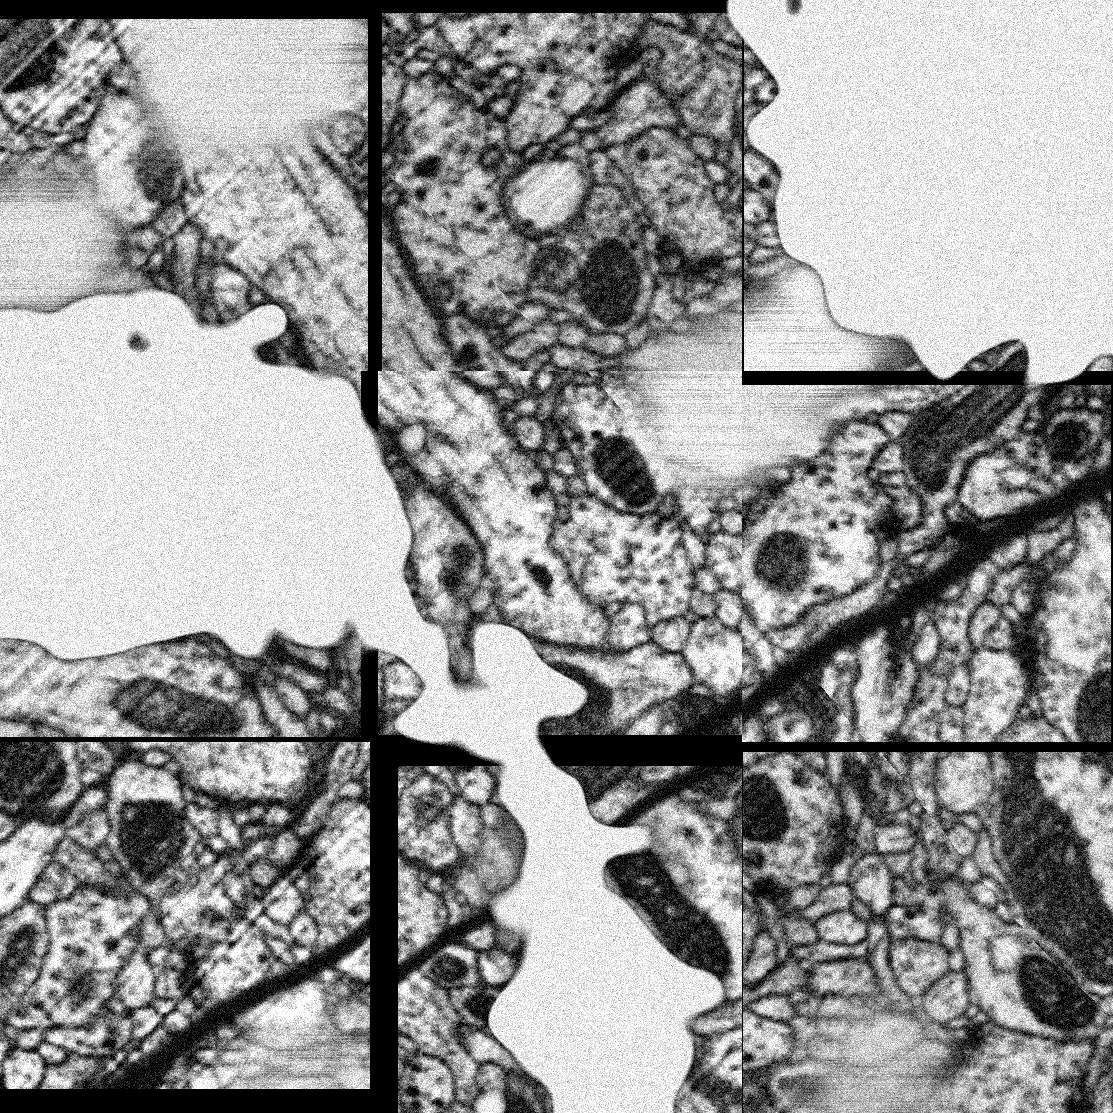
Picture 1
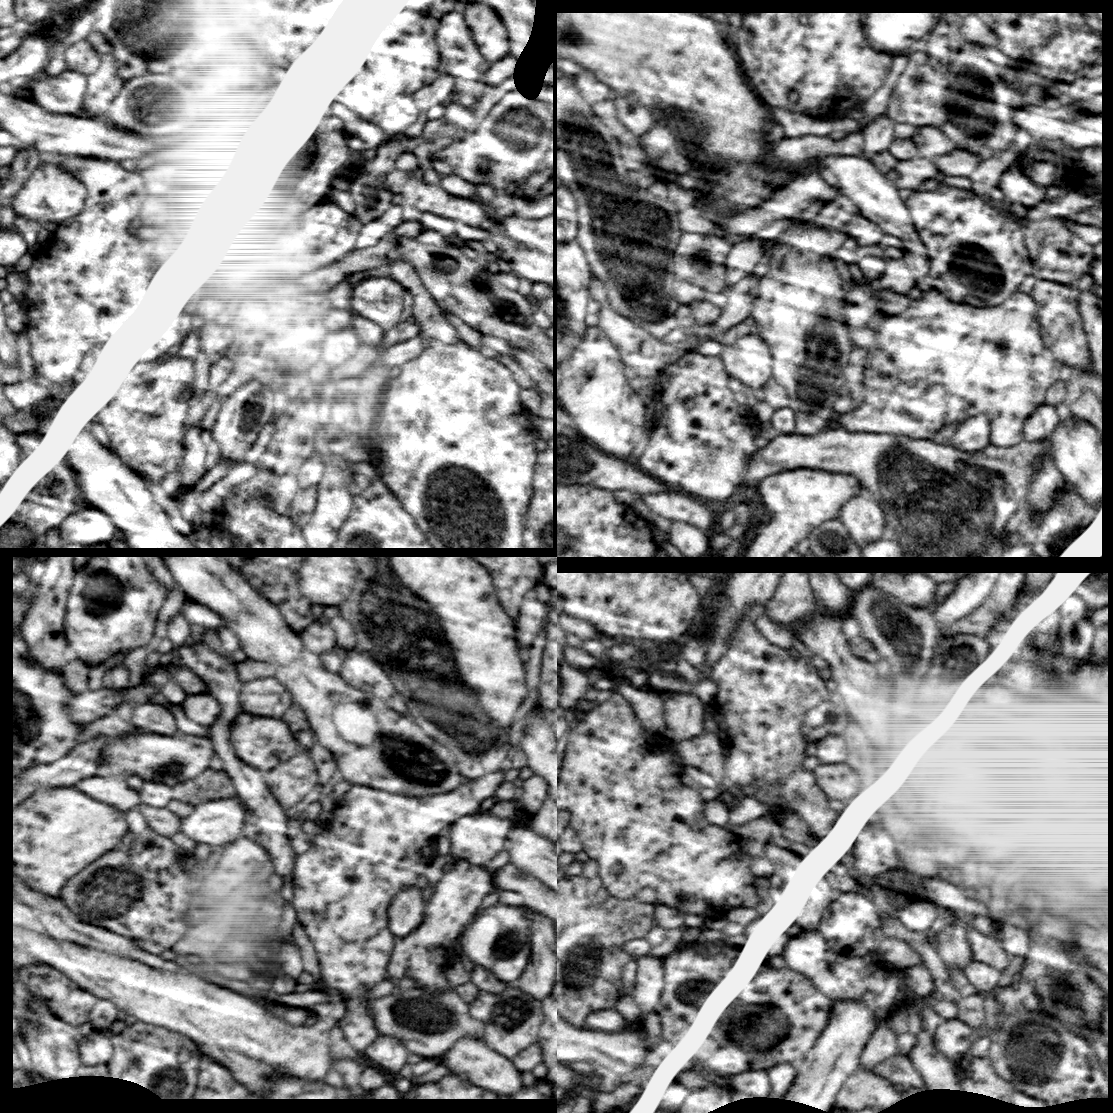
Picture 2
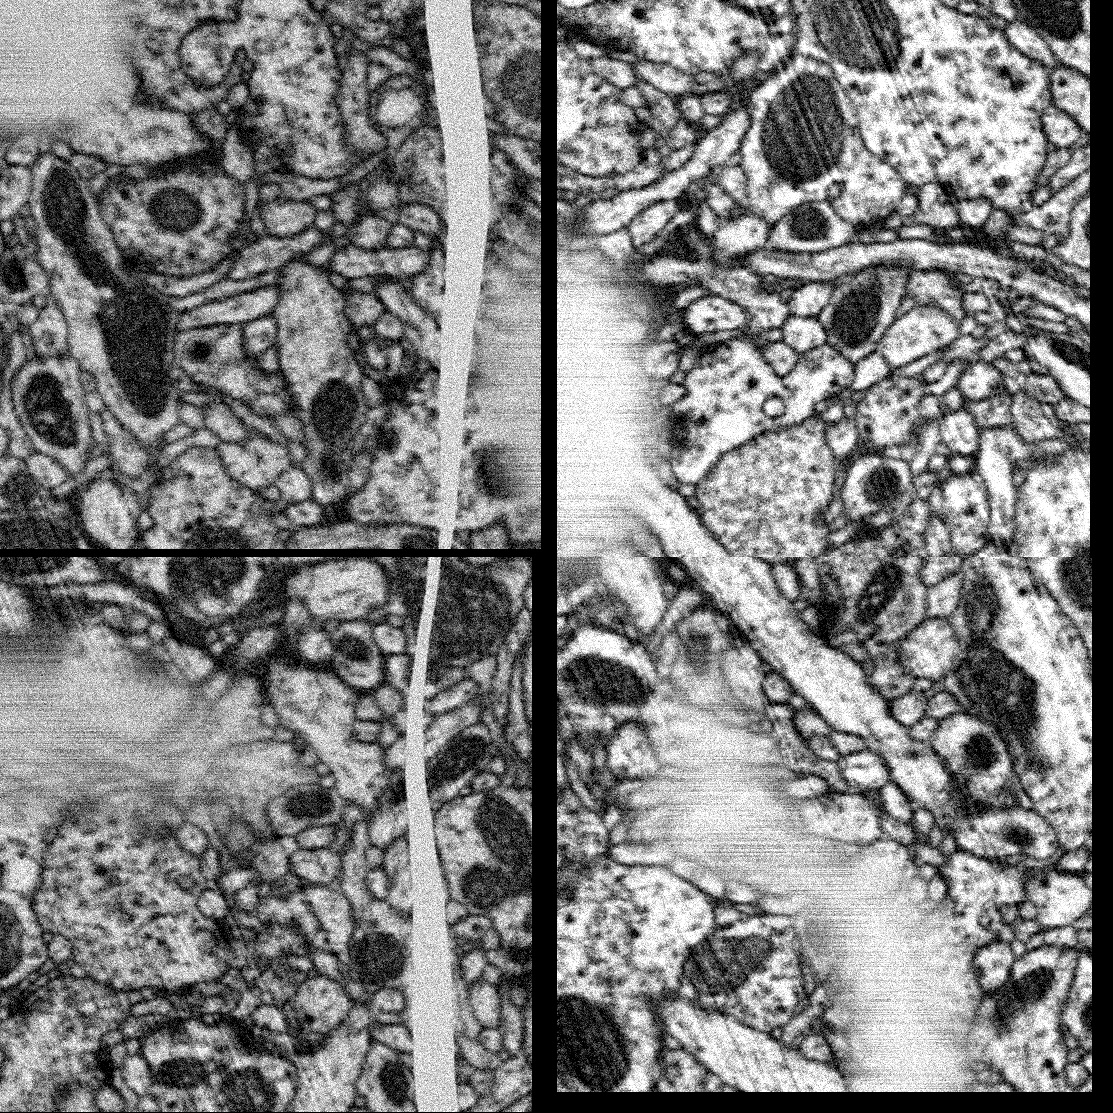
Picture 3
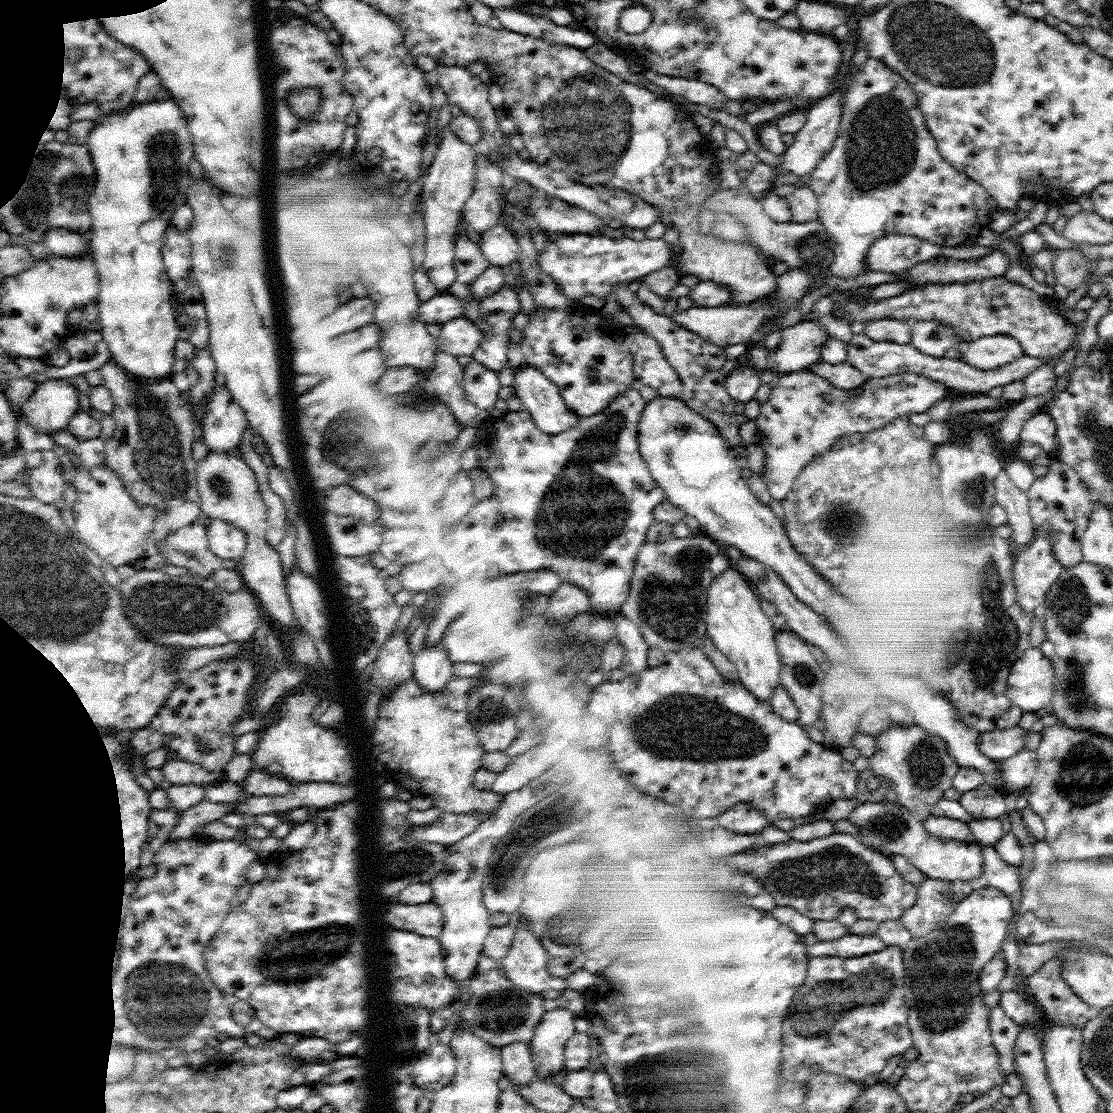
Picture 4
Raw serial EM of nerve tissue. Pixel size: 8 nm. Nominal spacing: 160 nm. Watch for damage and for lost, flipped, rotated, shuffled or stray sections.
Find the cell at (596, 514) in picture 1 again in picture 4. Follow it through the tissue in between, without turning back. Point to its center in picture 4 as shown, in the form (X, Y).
(577, 501)

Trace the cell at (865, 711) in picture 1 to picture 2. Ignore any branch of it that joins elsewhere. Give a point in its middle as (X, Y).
(246, 412)

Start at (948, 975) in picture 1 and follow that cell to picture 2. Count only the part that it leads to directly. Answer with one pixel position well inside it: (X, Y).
(290, 782)

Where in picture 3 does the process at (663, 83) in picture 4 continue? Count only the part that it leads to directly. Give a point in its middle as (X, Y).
(663, 77)

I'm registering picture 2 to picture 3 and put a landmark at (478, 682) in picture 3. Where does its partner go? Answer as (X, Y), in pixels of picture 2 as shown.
(969, 603)

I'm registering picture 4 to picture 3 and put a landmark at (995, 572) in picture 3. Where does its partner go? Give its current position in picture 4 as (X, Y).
(1083, 596)

